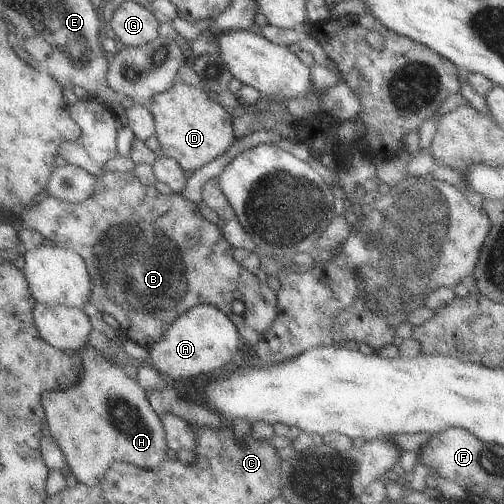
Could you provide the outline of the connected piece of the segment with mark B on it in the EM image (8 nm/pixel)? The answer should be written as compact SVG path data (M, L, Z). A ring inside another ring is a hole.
M114 171L98 176L93 193L84 202L69 203L44 194L30 207L20 210L20 213L22 228L38 231L52 245L75 250L84 259L92 286L104 286L106 296L110 297L104 300L104 304L100 304L100 308L104 306L104 310L112 312L120 322L120 314L116 314L116 303L122 305L127 313L120 324L121 332L128 340L140 346L150 349L165 335L178 316L198 304L216 305L222 310L237 326L240 348L248 346L250 350L254 350L277 317L277 292L234 260L235 248L224 238L216 224L202 217L199 205L186 200L181 194L164 195L155 186L145 186L132 173ZM236 300L242 300L245 304L242 314L232 311L232 302Z

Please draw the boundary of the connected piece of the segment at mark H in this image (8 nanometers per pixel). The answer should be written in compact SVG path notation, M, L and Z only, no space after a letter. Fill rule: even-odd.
M90 344L78 349L83 360L83 372L80 380L70 388L63 391L46 391L42 393L42 406L46 410L48 430L58 442L67 458L67 466L78 482L88 486L96 486L112 466L113 462L127 462L142 467L153 469L171 457L165 439L165 430L154 407L147 397L146 387L131 378L123 369L124 361L119 358L110 358Z

